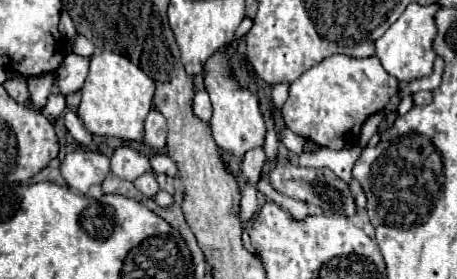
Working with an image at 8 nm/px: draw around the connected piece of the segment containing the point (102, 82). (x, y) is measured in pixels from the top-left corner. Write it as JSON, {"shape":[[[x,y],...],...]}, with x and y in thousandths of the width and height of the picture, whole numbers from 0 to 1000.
{"shape":[[[219,186],[197,208],[197,258],[179,308],[179,366],[171,416],[184,437],[188,466],[210,487],[263,495],[311,509],[315,495],[315,430],[333,380],[337,294],[280,208],[249,186]]]}

